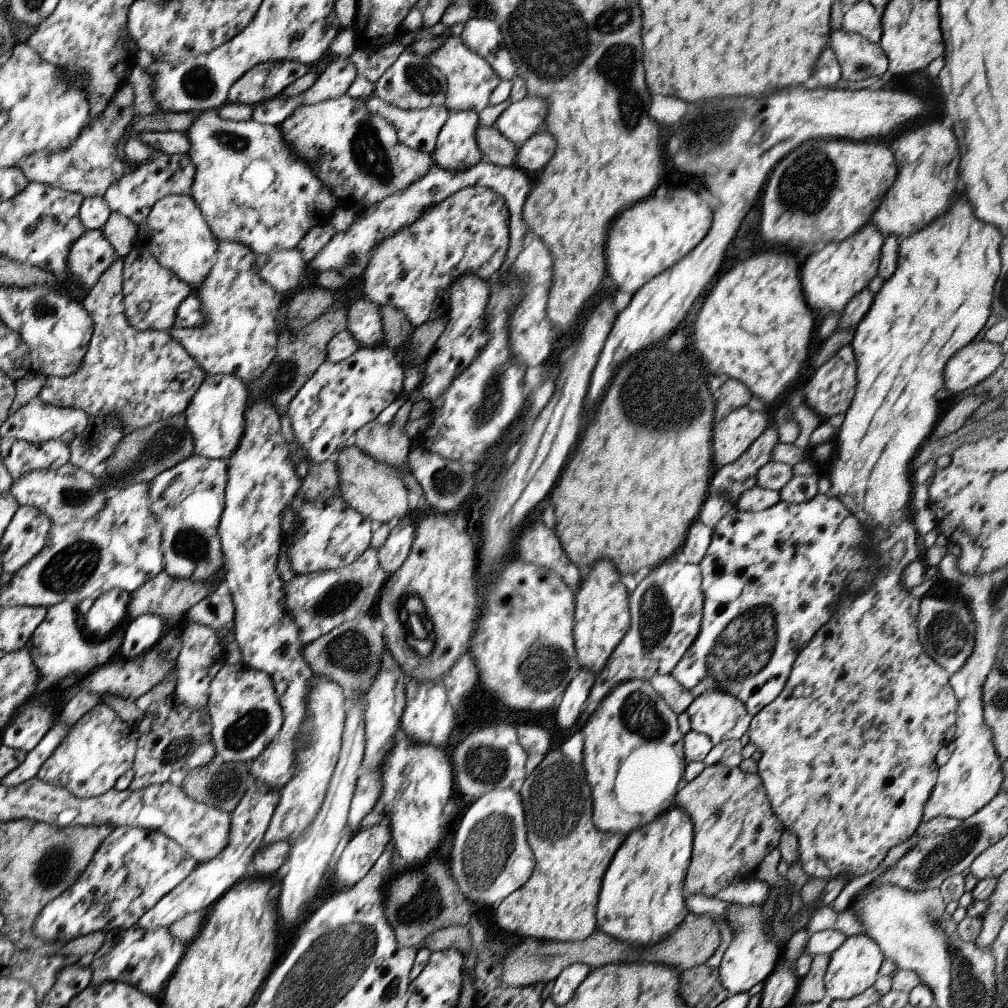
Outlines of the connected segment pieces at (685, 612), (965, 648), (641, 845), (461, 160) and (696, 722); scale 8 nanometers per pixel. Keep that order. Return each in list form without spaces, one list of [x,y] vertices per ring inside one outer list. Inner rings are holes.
[[[675,556],[655,566],[629,594],[631,623],[628,632],[595,678],[589,697],[588,714],[620,683],[632,679],[649,681],[654,675],[670,675],[701,629],[704,593],[699,564],[684,564]]]
[[[924,595],[917,616],[917,629],[924,650],[952,676],[973,653],[976,625],[966,602],[952,602]]]
[[[676,804],[651,823],[626,835],[604,873],[597,902],[597,924],[606,934],[624,942],[636,942],[636,948],[651,947],[667,939],[689,918],[683,884],[690,866],[693,840],[692,819]]]
[[[475,111],[450,112],[431,154],[435,164],[444,170],[458,172],[484,161],[475,137],[479,125]]]
[[[708,689],[694,697],[685,711],[691,730],[708,735],[714,745],[742,738],[753,719],[744,703],[730,693],[716,689]]]

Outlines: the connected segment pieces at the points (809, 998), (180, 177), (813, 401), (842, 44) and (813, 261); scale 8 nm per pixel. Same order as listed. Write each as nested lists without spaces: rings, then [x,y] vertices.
[[[813,955],[808,973],[800,979],[799,986],[793,996],[792,1006],[809,1005],[826,1000],[824,975],[826,974],[830,955]]]
[[[156,153],[150,160],[133,165],[107,188],[104,198],[112,211],[127,216],[138,228],[142,226],[156,202],[168,195],[188,195],[195,177],[195,166],[188,153]]]
[[[848,343],[842,346],[825,364],[818,367],[814,376],[806,384],[804,402],[822,420],[828,420],[832,415],[846,414],[855,397],[857,389],[857,360],[853,346]]]
[[[844,29],[834,30],[830,34],[830,44],[841,66],[841,79],[858,81],[871,76],[880,76],[887,72],[889,62],[880,43],[870,42],[857,32],[848,32]]]
[[[870,222],[847,239],[840,242],[830,241],[819,252],[803,258],[802,288],[812,309],[820,310],[830,306],[831,313],[842,313],[850,299],[868,287],[877,275],[884,243],[885,234]]]

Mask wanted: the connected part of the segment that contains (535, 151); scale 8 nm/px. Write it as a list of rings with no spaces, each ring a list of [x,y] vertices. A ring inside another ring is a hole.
[[[544,132],[532,135],[523,145],[517,149],[514,166],[522,169],[525,173],[540,172],[542,166],[552,158],[554,154],[554,138]]]

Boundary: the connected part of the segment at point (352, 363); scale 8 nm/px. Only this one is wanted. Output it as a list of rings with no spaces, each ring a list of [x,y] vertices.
[[[387,346],[376,349],[359,348],[342,362],[324,361],[310,380],[301,386],[287,408],[292,421],[295,440],[303,447],[310,465],[321,465],[335,456],[338,450],[351,442],[353,434],[365,424],[377,420],[380,413],[403,392],[405,370],[393,349]]]

